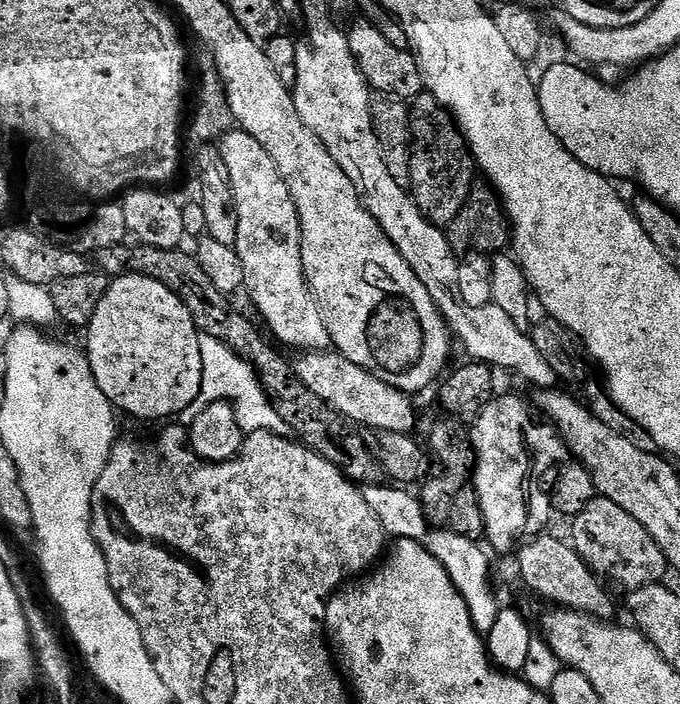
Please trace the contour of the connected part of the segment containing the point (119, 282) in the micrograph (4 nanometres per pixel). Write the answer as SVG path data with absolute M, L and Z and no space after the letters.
M131 274L115 277L109 283L102 302L98 302L98 310L94 310L94 318L88 324L86 335L88 335L86 355L92 377L94 382L98 382L98 390L102 390L102 394L106 394L106 398L112 403L113 409L119 410L121 413L124 411L128 416L137 416L140 420L164 420L167 416L176 416L179 412L184 412L188 407L193 407L196 404L200 393L200 371L202 370L202 362L200 361L201 333L196 331L196 323L190 310L186 310L184 303L173 292L166 290L166 286L162 286L162 282L154 282L154 278Z

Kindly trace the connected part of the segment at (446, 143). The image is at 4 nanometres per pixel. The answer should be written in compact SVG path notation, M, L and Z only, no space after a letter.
M426 90L411 101L408 128L410 136L411 132L413 136L412 157L408 160L408 172L412 175L410 195L430 223L446 226L458 218L458 210L468 204L468 195L474 187L472 175L477 175L478 169L472 159L472 151L456 127L456 119L451 112Z

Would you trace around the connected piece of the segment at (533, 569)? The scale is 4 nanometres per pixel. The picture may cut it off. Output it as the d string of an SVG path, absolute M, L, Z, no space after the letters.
M541 534L523 541L515 553L525 586L530 591L537 592L542 599L553 600L556 603L553 605L561 609L584 612L595 620L611 621L615 617L612 615L616 612L616 604L608 597L601 577L586 566L586 562L567 539L559 540L556 536L548 535Z

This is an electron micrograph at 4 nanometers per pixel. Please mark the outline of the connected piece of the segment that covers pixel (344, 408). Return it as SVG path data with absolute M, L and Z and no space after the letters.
M308 350L297 356L300 357L294 360L296 376L345 420L353 425L366 424L370 430L413 431L416 408L409 393L382 382L382 378L374 378L374 374L362 370L362 366L354 366L354 362L335 350Z

